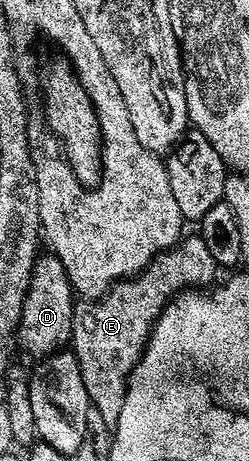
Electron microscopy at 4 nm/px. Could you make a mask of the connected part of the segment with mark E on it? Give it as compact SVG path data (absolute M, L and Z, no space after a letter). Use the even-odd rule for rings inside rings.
M200 235L182 236L172 249L158 253L151 264L135 277L122 279L103 297L98 297L85 310L73 314L73 336L71 338L71 352L77 357L79 371L83 375L83 387L87 387L87 395L92 408L103 415L103 423L110 427L116 426L119 411L123 407L125 386L129 384L129 372L137 365L137 360L145 351L149 335L165 306L177 296L186 291L201 291L212 286L218 280L219 266L211 257L204 239Z

